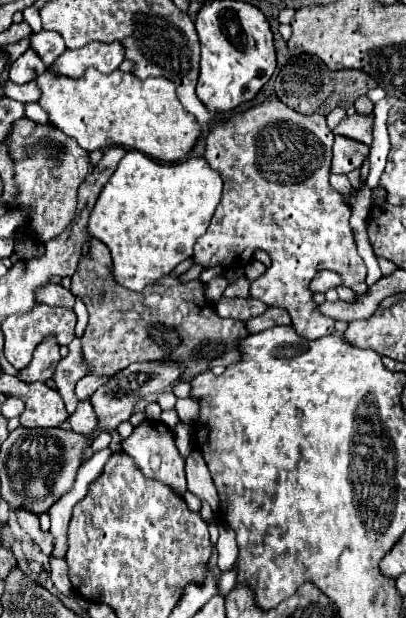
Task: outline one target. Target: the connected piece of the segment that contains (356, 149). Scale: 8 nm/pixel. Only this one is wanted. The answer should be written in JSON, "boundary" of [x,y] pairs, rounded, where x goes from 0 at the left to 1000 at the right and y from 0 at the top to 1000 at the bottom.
{"boundary":[[[828,223],[818,236],[818,272],[823,282],[857,282],[892,269],[906,236],[892,230],[862,230],[862,223]]]}

